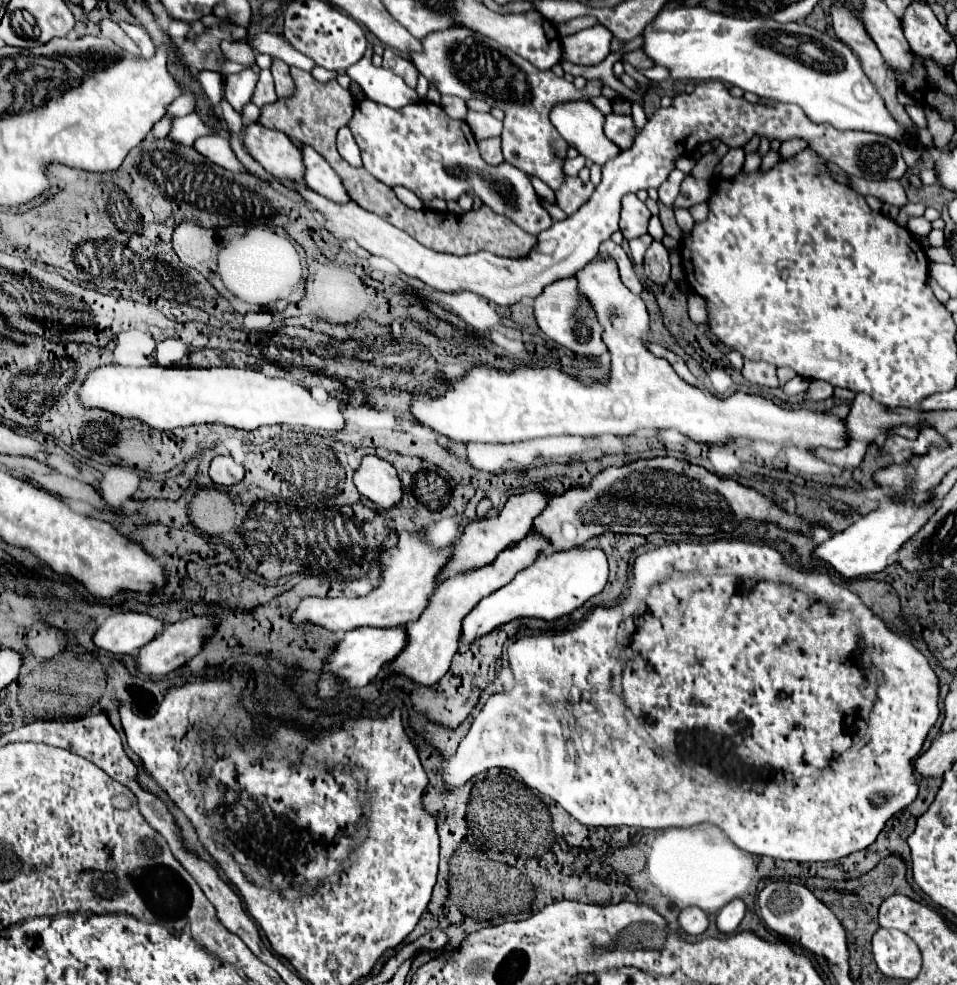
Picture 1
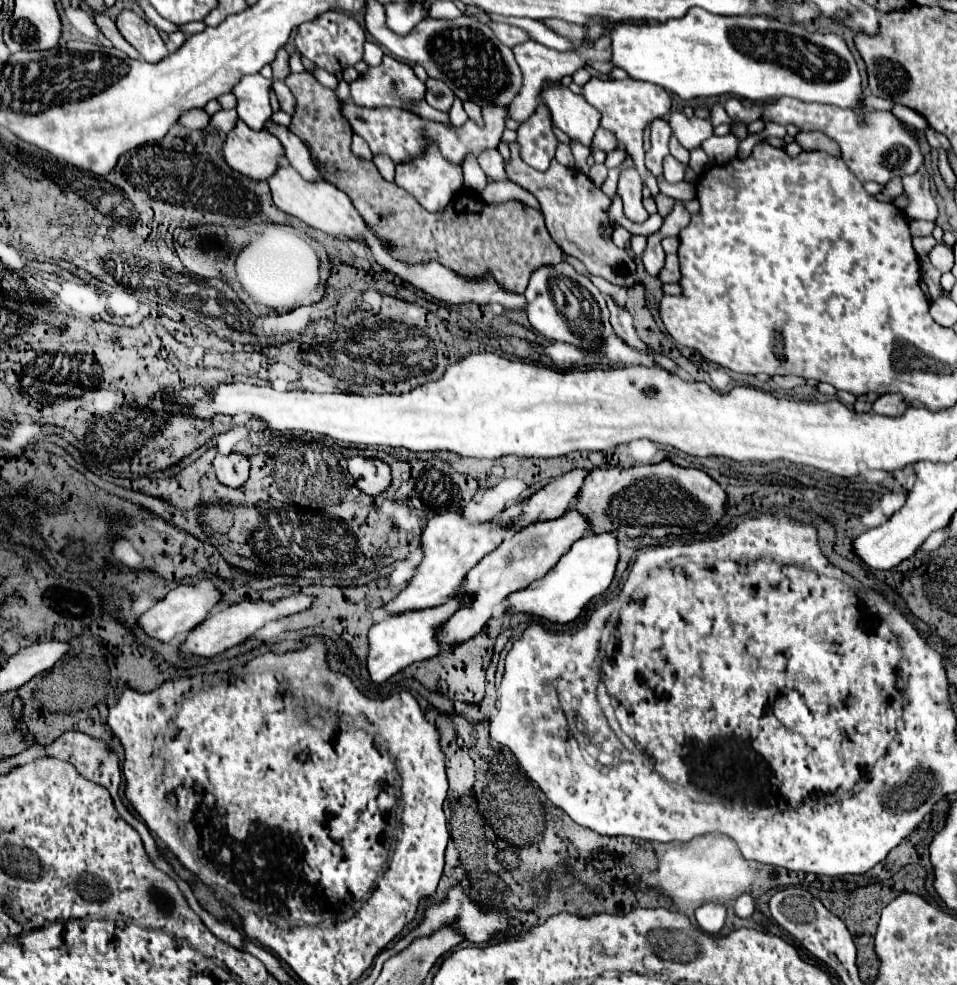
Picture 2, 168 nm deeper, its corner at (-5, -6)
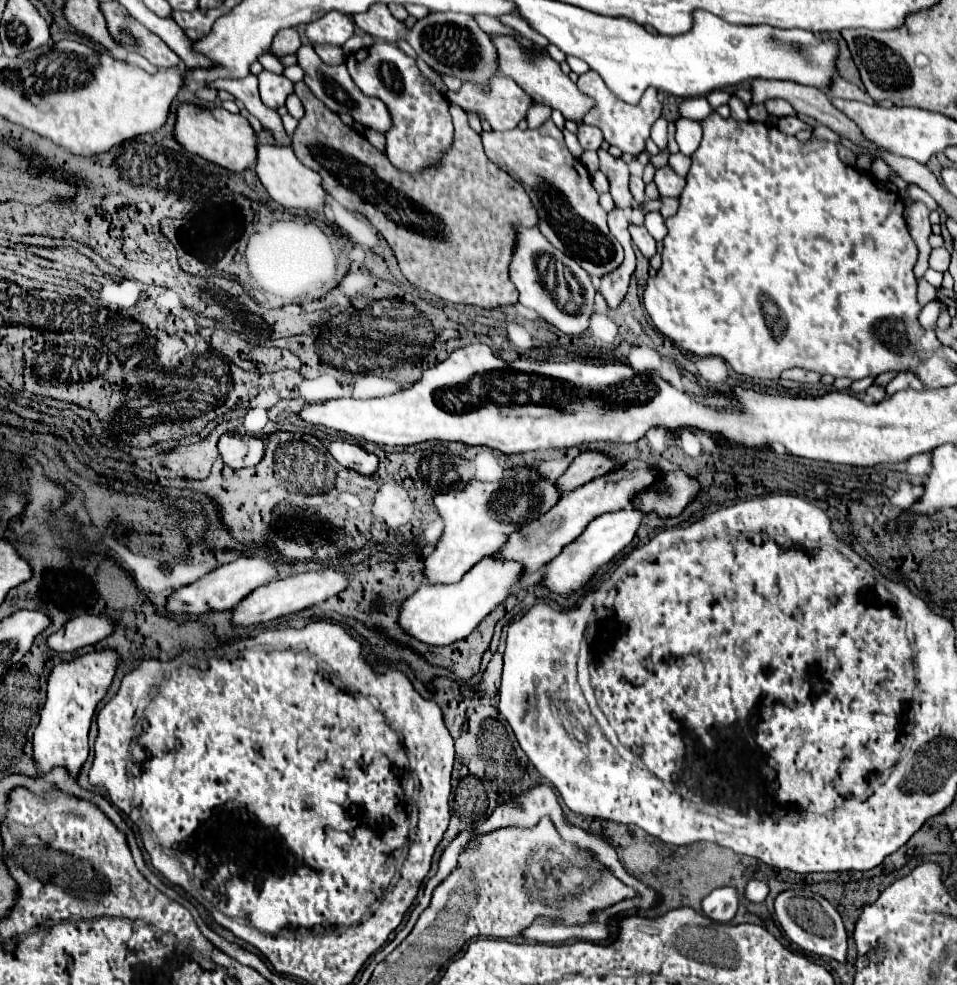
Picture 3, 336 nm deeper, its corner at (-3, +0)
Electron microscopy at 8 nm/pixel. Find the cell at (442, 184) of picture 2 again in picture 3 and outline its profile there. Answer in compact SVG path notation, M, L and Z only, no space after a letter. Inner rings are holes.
M375 42L371 48L361 48L347 56L347 68L353 82L363 94L385 102L391 114L387 136L389 160L405 172L417 172L425 166L435 166L439 156L453 142L453 124L449 116L449 100L421 74L415 60L389 42Z

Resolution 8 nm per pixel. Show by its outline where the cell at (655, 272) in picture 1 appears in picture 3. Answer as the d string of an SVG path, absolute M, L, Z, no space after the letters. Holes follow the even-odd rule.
M629 226L629 234L631 240L637 244L637 248L643 252L645 258L651 258L655 254L655 240L651 238L651 234L647 232L645 226Z

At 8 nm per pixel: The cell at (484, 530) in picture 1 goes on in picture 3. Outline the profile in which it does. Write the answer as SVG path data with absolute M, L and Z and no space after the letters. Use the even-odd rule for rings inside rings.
M599 450L583 452L573 460L573 464L567 468L567 472L561 478L557 478L557 486L563 492L571 492L571 490L583 486L585 482L591 482L593 478L609 474L615 466L617 466L617 462L613 458L609 458L605 452L599 452Z

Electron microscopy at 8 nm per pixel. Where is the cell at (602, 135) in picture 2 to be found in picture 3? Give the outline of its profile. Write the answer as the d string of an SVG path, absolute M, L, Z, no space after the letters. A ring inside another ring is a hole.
M579 124L577 138L579 138L579 144L583 146L583 150L597 150L603 142L601 132L595 126L587 126L587 124Z

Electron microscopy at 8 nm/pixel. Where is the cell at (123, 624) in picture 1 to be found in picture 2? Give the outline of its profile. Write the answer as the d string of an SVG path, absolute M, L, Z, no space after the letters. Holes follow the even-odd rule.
M201 580L199 584L191 584L191 586L177 586L163 600L159 600L153 608L143 612L137 620L137 624L149 638L159 640L159 642L171 642L175 638L179 638L181 634L185 636L197 624L201 624L205 620L207 612L217 604L217 600L219 600L219 592L215 590L211 580Z

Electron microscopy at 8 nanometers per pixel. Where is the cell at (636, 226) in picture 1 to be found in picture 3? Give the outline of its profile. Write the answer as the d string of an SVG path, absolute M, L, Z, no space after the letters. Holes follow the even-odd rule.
M597 150L599 154L599 170L609 180L609 192L617 208L629 208L633 204L633 196L629 192L629 168L621 158L613 158L605 150Z

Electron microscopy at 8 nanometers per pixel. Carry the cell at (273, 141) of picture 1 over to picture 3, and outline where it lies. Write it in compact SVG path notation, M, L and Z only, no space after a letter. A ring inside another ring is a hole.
M183 102L177 108L177 118L173 126L173 138L179 142L181 148L185 148L191 154L197 154L205 158L207 162L213 162L221 168L243 172L245 168L253 166L257 160L257 136L253 128L249 126L247 118L241 114L231 114L225 108L201 108L189 102Z

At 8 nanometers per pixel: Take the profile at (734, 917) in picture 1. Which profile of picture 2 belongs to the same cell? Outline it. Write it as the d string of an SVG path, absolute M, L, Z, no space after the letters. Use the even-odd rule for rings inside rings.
M743 894L743 896L737 898L737 902L735 902L733 908L735 908L735 914L739 918L751 918L751 914L755 910L755 902L753 902L753 898L749 894Z

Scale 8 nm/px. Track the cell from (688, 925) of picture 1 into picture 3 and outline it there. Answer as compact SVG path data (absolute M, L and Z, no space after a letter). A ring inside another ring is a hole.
M731 886L717 888L703 900L703 912L715 922L731 922L737 908L739 908L739 892Z

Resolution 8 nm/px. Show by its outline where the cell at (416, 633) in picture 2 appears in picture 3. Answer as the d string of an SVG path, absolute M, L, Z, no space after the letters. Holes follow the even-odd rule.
M485 556L457 584L421 584L399 610L399 624L417 640L431 646L447 646L471 634L471 630L497 606L501 606L523 580L523 566L515 560Z

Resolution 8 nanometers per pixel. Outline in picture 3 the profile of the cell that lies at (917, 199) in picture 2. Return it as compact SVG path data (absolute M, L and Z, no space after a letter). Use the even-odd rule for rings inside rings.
M915 202L913 206L905 208L905 220L907 220L907 228L911 238L915 240L917 248L919 248L919 260L915 264L915 276L921 278L925 274L925 270L929 268L927 258L931 252L929 246L929 236L931 236L931 222L929 222L929 210L923 202Z

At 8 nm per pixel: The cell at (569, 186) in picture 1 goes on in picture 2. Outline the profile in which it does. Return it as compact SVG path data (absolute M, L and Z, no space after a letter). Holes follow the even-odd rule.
M517 142L511 144L509 150L511 150L511 162L505 164L507 174L515 184L523 186L539 200L547 230L551 238L557 242L557 246L565 254L581 260L591 274L601 276L609 280L611 284L633 288L635 286L635 262L625 250L617 248L613 240L603 240L599 234L601 222L607 220L607 208L611 204L611 198L575 168L561 166L557 160L553 160L547 172L537 172L531 166L523 164L523 160L519 160Z

